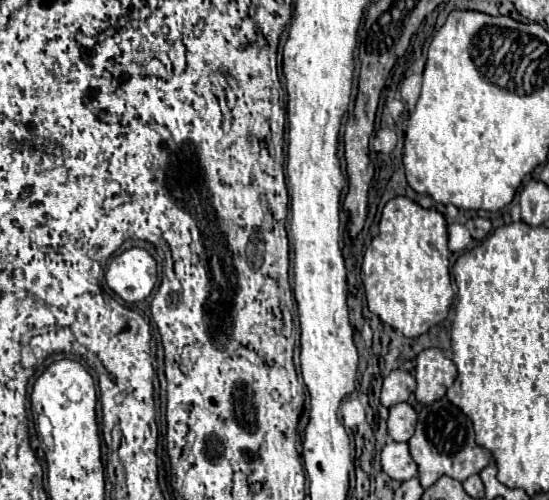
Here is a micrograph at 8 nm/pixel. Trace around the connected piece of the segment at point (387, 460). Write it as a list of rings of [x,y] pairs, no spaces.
[[[388,441],[382,449],[382,469],[396,481],[408,481],[418,475],[416,463],[408,453],[408,445],[396,441]]]

